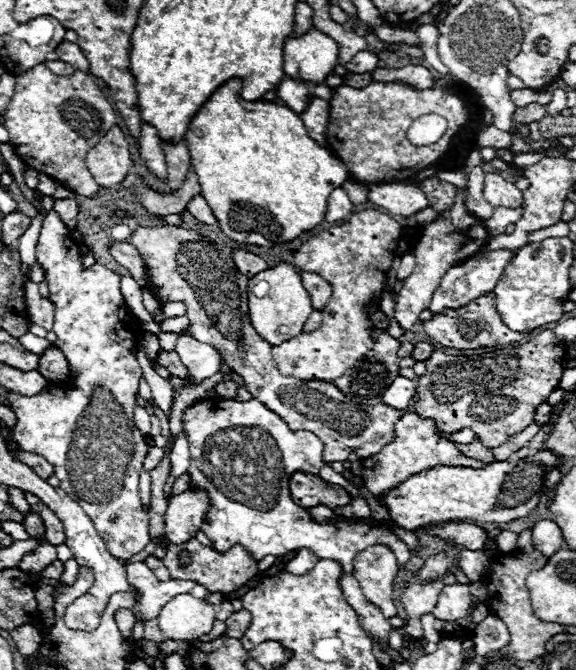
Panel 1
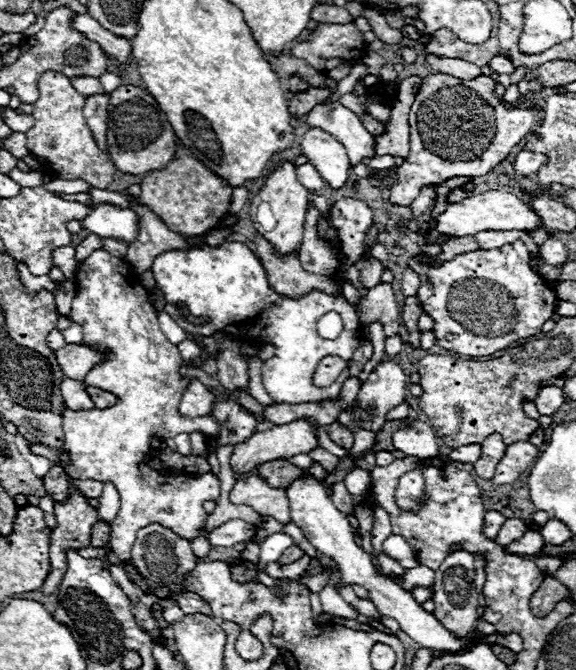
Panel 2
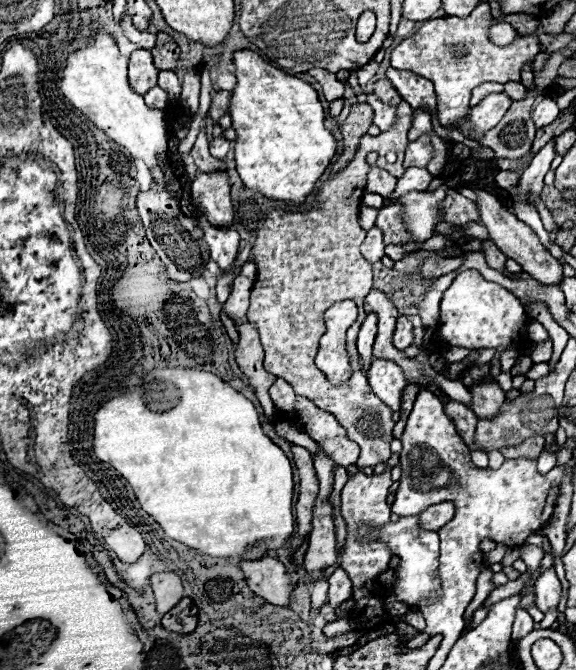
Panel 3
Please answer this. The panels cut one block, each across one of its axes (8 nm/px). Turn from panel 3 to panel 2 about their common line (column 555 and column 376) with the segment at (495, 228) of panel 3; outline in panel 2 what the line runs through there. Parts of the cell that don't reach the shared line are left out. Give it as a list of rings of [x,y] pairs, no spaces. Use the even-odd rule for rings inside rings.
[[[370,258],[368,262],[360,262],[358,270],[360,270],[360,280],[362,280],[364,288],[374,288],[376,284],[380,284],[380,276],[384,274],[384,266],[380,264],[378,258]]]

